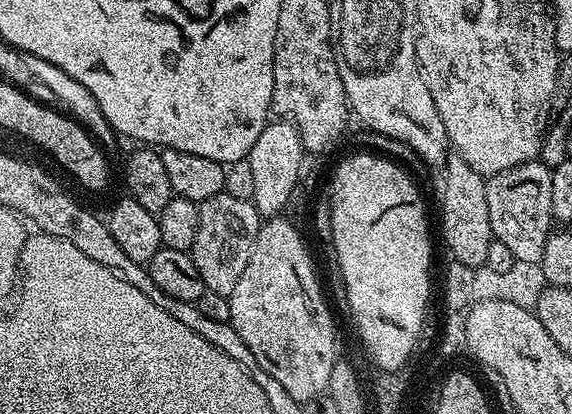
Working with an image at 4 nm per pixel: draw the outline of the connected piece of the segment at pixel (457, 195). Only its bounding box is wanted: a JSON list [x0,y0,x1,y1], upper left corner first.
[440,155,494,267]

